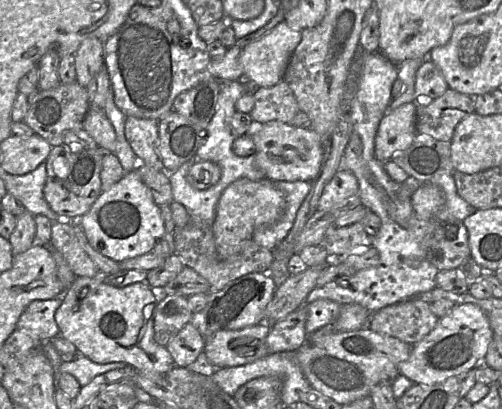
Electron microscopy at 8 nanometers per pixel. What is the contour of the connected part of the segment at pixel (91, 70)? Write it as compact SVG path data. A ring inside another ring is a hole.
M90 37L83 40L76 50L75 70L76 82L87 87L96 74L103 68L103 45L104 40Z

